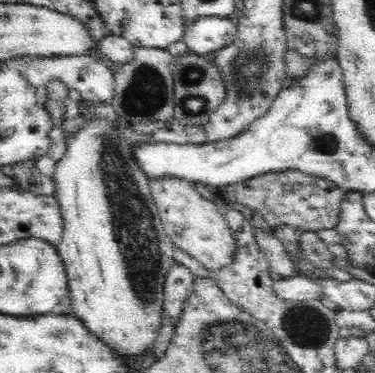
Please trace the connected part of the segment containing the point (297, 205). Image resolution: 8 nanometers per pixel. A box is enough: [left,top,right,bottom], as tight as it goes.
[224,169,350,232]

